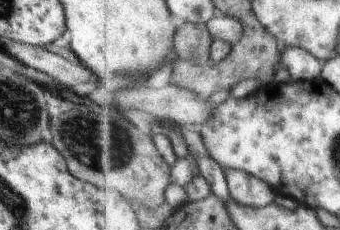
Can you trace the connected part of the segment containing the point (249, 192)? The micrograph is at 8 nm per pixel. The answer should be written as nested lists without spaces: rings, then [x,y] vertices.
[[[227,169],[224,172],[229,184],[229,191],[239,203],[252,209],[260,209],[271,205],[277,199],[278,194],[275,189],[269,183],[257,179],[255,175],[249,175],[241,169]]]

